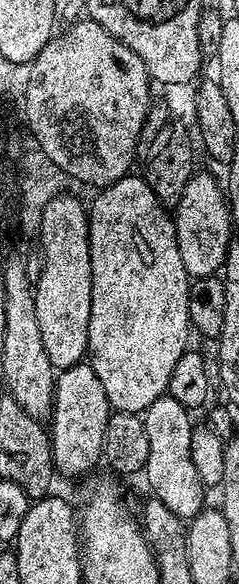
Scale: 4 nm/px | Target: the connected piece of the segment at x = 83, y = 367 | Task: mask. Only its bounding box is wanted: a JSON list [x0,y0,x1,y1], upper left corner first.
[50,362,113,475]

